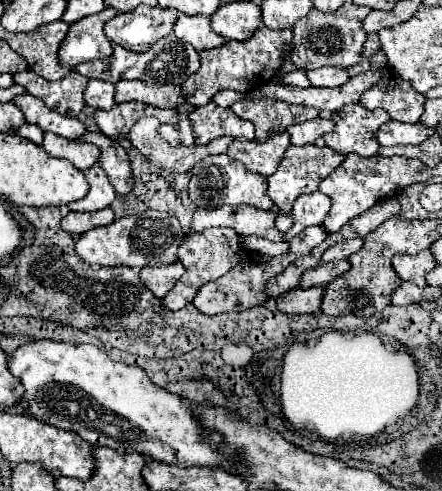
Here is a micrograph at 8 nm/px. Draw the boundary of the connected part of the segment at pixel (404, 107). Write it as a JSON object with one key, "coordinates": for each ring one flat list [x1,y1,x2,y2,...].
{"coordinates":[[382,50,376,56,372,56,372,62,374,62,372,68,380,70,384,78,362,94,360,104,366,108,382,108,398,122,416,124,424,112,424,102,426,102,424,94,418,94,410,86,410,82,402,80,396,74,396,70,386,64]]}

